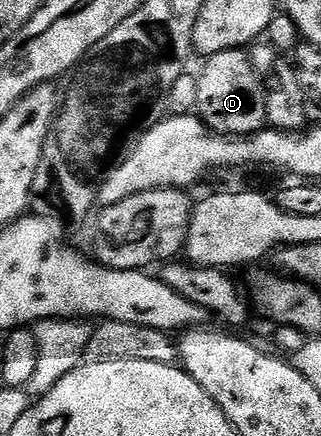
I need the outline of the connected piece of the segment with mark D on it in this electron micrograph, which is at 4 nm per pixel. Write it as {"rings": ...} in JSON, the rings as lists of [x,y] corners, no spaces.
{"rings":[[[244,50],[224,51],[208,56],[205,68],[199,71],[196,114],[215,133],[240,137],[253,135],[266,126],[265,94],[257,74],[253,72],[253,60]]]}

